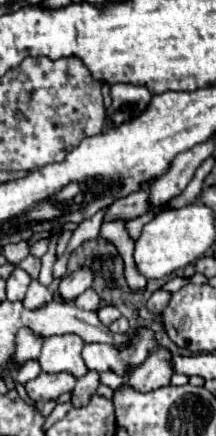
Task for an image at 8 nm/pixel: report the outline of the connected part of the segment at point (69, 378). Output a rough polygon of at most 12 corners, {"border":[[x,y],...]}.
{"border":[[68,372],[40,374],[24,384],[34,402],[70,392],[76,378]]}

